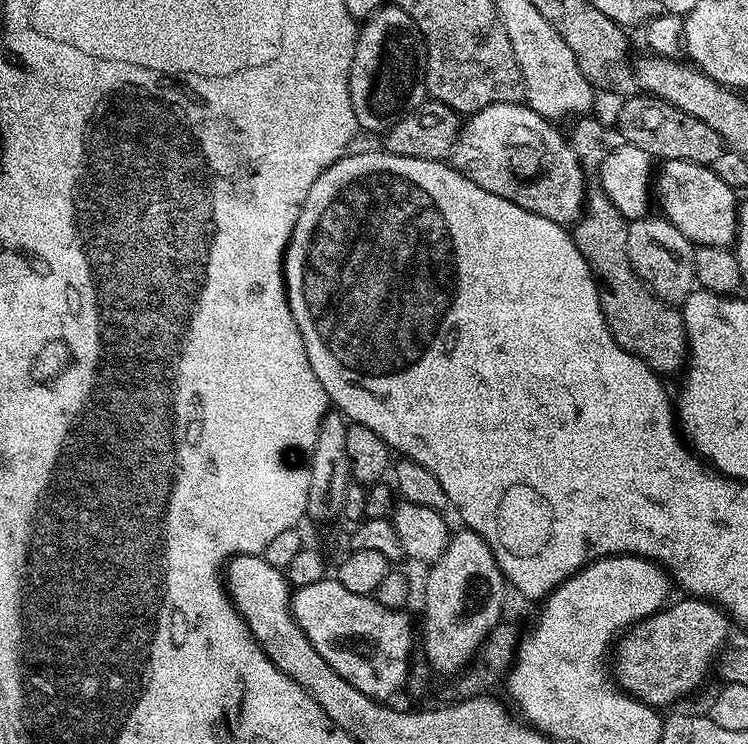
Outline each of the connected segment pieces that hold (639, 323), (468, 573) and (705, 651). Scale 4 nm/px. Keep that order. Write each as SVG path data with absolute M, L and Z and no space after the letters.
M601 190L589 191L583 213L571 229L571 234L572 241L578 246L582 258L586 258L592 275L596 278L596 284L600 288L600 309L606 318L606 326L610 330L614 342L618 342L618 346L622 346L622 350L634 354L639 360L649 364L653 372L665 374L664 372L678 371L677 373L679 373L685 367L688 359L688 331L684 328L683 311L679 307L658 299L638 278L634 266L630 266L630 258L626 250L627 233L628 220L618 212L607 194Z
M467 530L453 531L448 537L448 548L442 554L442 558L438 558L427 569L428 577L424 580L424 652L423 659L427 660L429 669L433 673L448 672L447 674L455 674L468 667L470 661L476 656L476 652L484 645L484 640L490 634L490 630L494 630L494 626L501 623L504 612L504 588L506 589L506 581L504 575L500 573L498 562L494 558L494 554L490 550L490 546L476 532Z
M684 599L688 600L669 603L655 616L647 616L645 620L633 623L620 637L614 652L614 679L617 685L635 700L657 710L664 710L667 704L690 695L703 682L708 667L711 664L713 667L728 636L730 617L723 608L711 600Z

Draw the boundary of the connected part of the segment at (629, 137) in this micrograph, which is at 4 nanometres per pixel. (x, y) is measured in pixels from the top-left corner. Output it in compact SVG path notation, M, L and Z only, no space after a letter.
M632 94L620 108L616 116L616 128L620 131L619 139L626 144L640 147L650 157L657 161L685 160L695 164L715 165L718 154L726 150L726 145L720 139L720 133L710 130L702 118L694 118L674 106L661 100L658 96L647 94Z

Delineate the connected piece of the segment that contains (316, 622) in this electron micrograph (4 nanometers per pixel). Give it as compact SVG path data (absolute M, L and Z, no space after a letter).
M325 578L322 582L313 582L292 592L292 616L306 634L310 646L326 658L326 662L354 690L366 694L371 700L388 702L399 688L403 689L408 682L408 665L414 659L412 653L412 620L407 611L399 608L382 606L372 596L354 594L346 590L335 578Z

